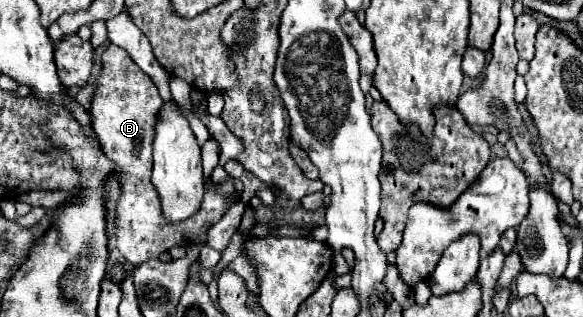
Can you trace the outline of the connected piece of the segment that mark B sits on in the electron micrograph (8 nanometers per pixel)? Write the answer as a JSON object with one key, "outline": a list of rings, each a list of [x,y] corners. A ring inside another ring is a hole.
{"outline":[[[109,44],[101,54],[101,76],[97,78],[97,88],[93,92],[93,102],[89,108],[91,124],[97,138],[103,144],[103,150],[115,164],[119,164],[121,176],[121,198],[117,206],[117,248],[125,256],[127,262],[139,266],[151,258],[159,258],[159,254],[167,252],[173,246],[189,246],[199,230],[213,226],[221,220],[227,210],[227,200],[233,194],[215,194],[205,192],[203,204],[195,216],[187,222],[167,224],[159,212],[159,196],[155,196],[155,188],[151,188],[151,150],[155,138],[155,116],[163,106],[163,100],[151,82],[151,78],[131,60],[131,56]]]}

